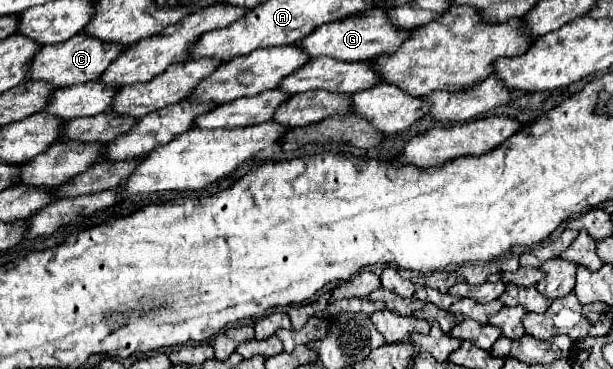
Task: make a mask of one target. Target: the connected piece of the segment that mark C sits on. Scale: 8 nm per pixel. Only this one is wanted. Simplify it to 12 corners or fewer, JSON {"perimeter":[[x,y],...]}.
{"perimeter":[[83,37],[43,45],[29,81],[69,87],[95,81],[121,53]]}

